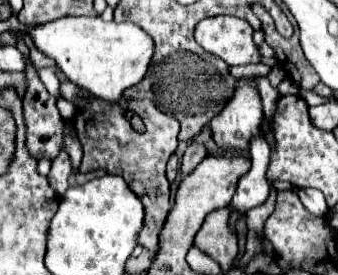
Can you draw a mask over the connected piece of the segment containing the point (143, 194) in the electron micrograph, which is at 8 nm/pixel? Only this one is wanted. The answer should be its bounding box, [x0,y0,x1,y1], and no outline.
[73,99,179,253]

